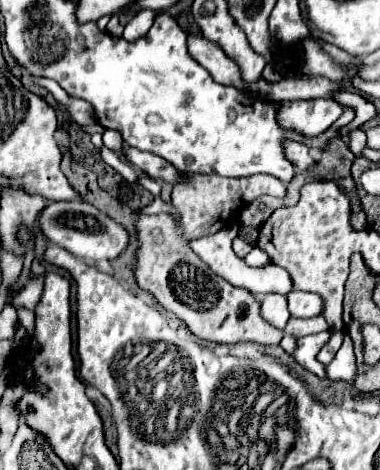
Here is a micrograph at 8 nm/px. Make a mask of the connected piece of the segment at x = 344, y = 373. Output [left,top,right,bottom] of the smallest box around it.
[325,330,355,382]

